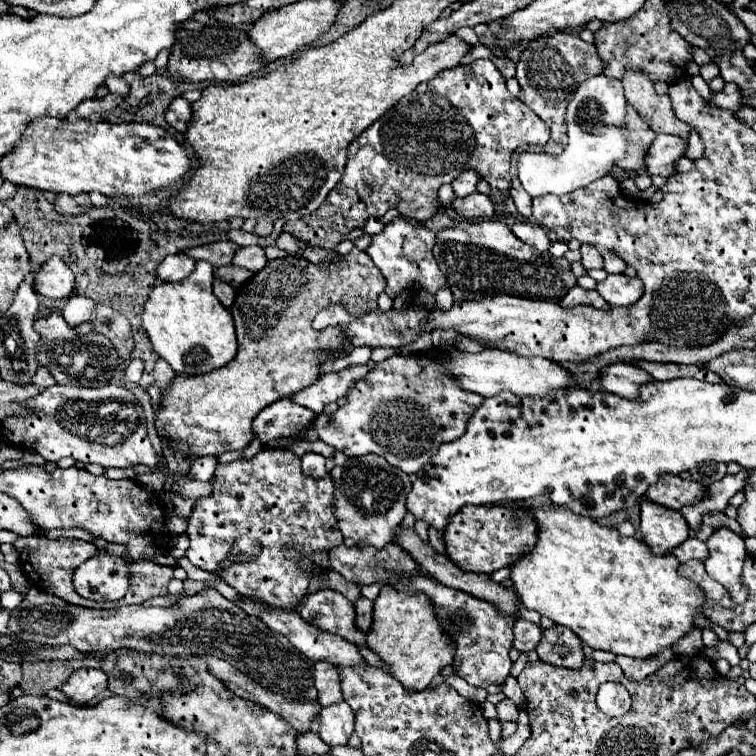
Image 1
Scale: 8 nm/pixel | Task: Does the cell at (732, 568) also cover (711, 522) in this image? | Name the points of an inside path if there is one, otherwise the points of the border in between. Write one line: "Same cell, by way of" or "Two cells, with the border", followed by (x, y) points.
Two cells, with the border (705, 541), (720, 528), (729, 528), (732, 532), (736, 532), (738, 536), (745, 539)

